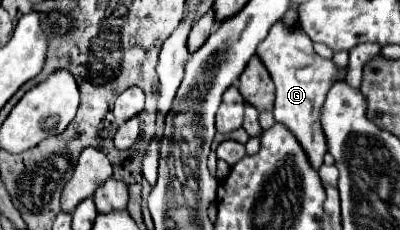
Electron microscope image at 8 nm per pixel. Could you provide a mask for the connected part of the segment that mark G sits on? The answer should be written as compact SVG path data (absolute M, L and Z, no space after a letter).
M282 21L272 25L266 39L258 45L256 55L268 69L274 85L276 85L276 103L274 103L274 119L282 125L286 125L294 137L298 139L300 147L306 153L306 159L312 169L320 169L322 157L326 153L324 145L324 131L320 129L320 105L328 93L328 89L346 79L346 67L340 69L334 65L334 61L326 61L322 57L316 57L312 49L310 37L302 33L288 33L284 29Z

